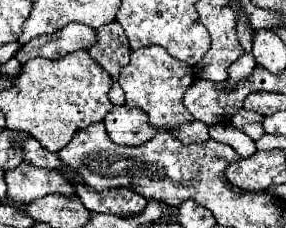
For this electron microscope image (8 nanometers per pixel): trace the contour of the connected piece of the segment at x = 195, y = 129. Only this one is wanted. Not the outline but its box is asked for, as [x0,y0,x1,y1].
[170,120,210,144]

